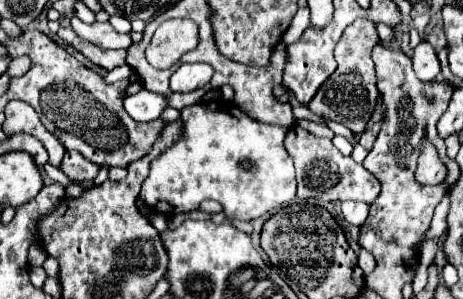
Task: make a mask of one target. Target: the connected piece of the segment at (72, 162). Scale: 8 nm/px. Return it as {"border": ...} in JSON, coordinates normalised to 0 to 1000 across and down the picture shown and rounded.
{"border":[[[145,505],[140,512],[140,538],[136,538],[132,565],[158,605],[201,599],[214,579],[214,559],[201,552],[201,538],[188,538],[184,525],[175,525],[175,512],[166,512],[166,505]]]}

